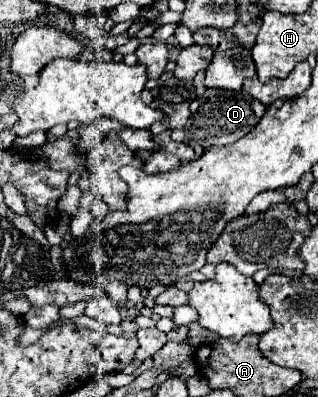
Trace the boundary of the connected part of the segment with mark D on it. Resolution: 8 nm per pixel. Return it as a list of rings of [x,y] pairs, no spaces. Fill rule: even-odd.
[[[206,89],[206,93],[192,103],[192,115],[190,115],[188,123],[182,129],[172,131],[172,139],[186,143],[190,147],[200,145],[200,147],[208,149],[216,143],[216,137],[228,137],[228,135],[244,137],[244,135],[248,135],[258,125],[264,111],[266,111],[266,107],[260,101],[248,97],[242,91]]]

